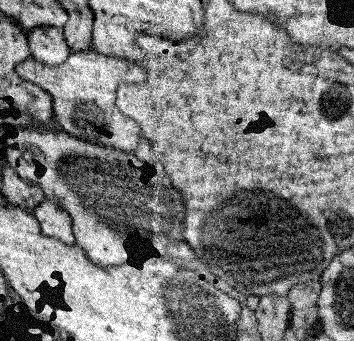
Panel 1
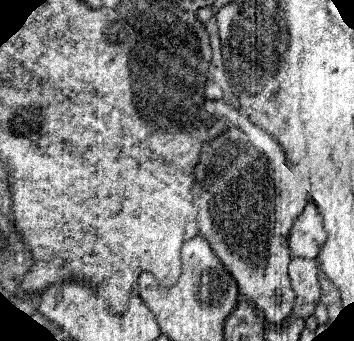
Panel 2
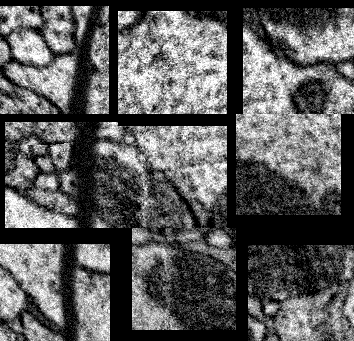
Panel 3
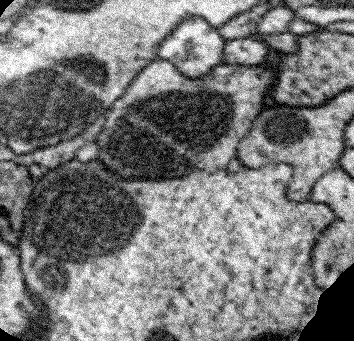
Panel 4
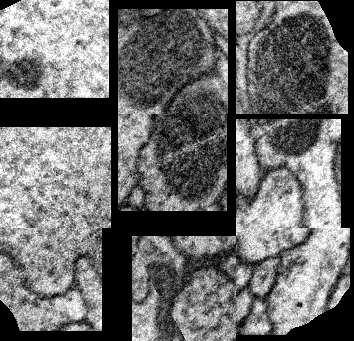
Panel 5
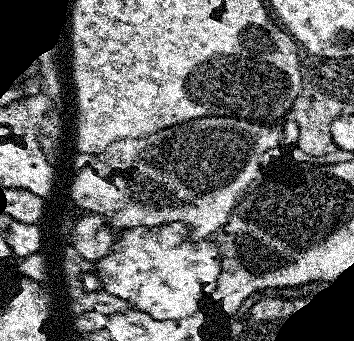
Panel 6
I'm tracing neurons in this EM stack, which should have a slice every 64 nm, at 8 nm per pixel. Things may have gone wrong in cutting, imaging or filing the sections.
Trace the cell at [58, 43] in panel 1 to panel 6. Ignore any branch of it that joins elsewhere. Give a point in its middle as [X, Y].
[26, 238]

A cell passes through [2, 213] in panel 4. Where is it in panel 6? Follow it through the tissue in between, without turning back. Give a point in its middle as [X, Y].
[352, 85]

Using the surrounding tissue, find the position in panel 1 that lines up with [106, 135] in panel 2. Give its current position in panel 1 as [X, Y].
[270, 144]

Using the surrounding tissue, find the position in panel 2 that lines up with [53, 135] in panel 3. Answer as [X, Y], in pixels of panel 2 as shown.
[256, 321]

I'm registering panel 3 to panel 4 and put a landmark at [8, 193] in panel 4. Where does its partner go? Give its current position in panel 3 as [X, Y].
[306, 315]

